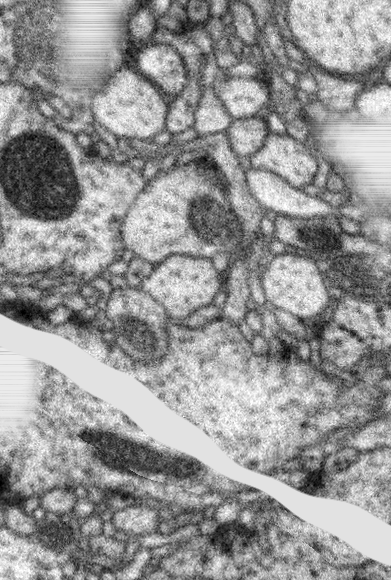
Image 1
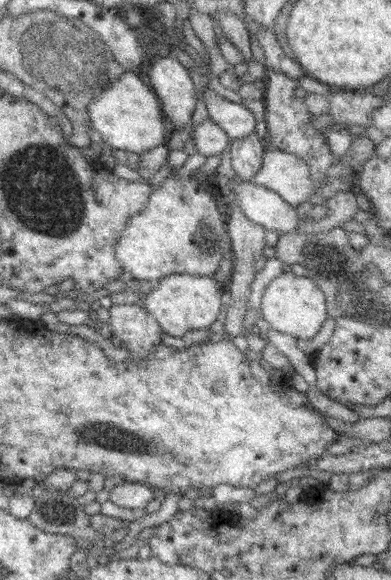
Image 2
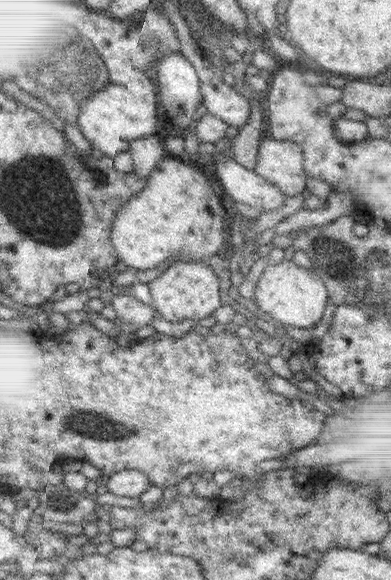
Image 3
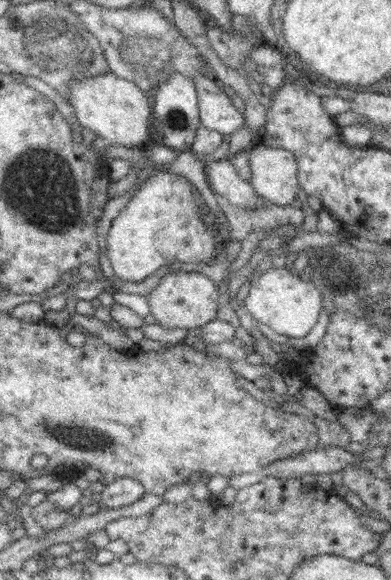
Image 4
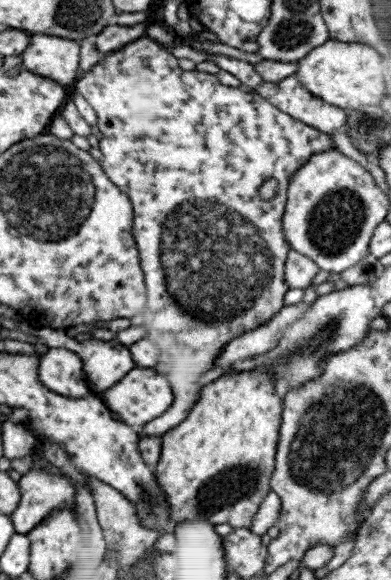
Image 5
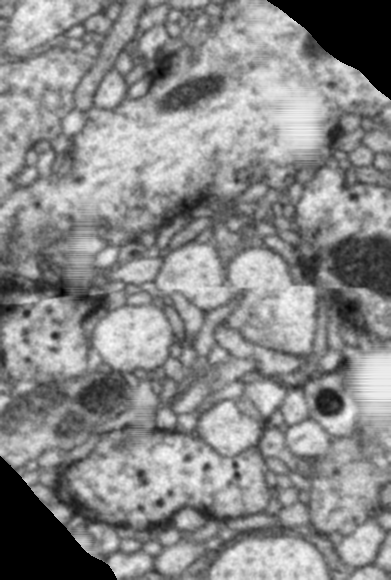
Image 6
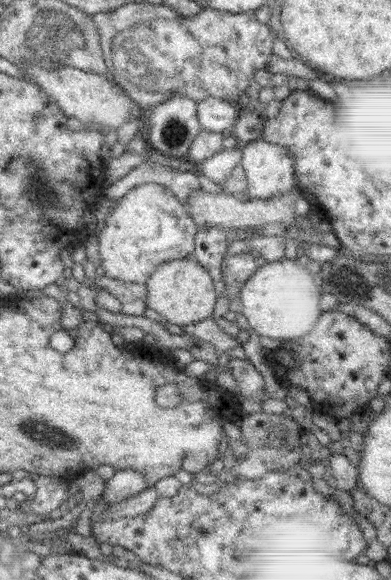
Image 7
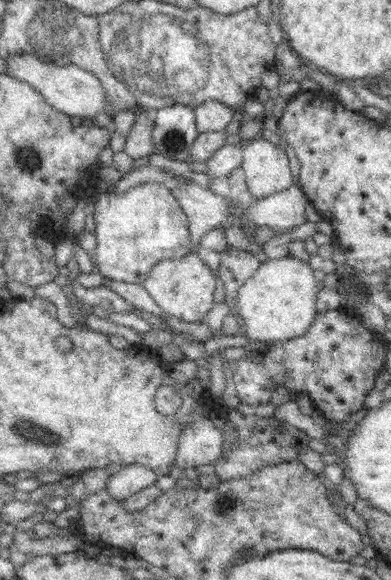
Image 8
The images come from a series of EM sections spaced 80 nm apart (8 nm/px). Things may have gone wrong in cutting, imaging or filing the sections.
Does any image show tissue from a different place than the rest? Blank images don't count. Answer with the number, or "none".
5

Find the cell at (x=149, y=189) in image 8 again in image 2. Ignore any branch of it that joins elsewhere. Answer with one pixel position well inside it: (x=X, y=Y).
(x=182, y=230)

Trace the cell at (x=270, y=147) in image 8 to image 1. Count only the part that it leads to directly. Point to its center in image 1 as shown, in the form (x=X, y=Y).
(x=292, y=161)

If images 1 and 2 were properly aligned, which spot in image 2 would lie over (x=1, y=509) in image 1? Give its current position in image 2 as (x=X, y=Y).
(x=0, y=488)

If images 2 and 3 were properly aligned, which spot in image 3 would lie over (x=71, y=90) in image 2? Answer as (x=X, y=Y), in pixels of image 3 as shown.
(x=69, y=100)

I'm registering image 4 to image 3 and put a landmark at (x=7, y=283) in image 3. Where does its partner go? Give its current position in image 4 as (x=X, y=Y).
(x=9, y=273)

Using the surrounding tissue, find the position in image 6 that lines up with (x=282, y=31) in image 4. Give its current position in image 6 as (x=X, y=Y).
(x=310, y=543)

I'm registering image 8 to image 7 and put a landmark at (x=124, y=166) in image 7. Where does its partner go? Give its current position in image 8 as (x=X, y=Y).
(x=124, y=166)

